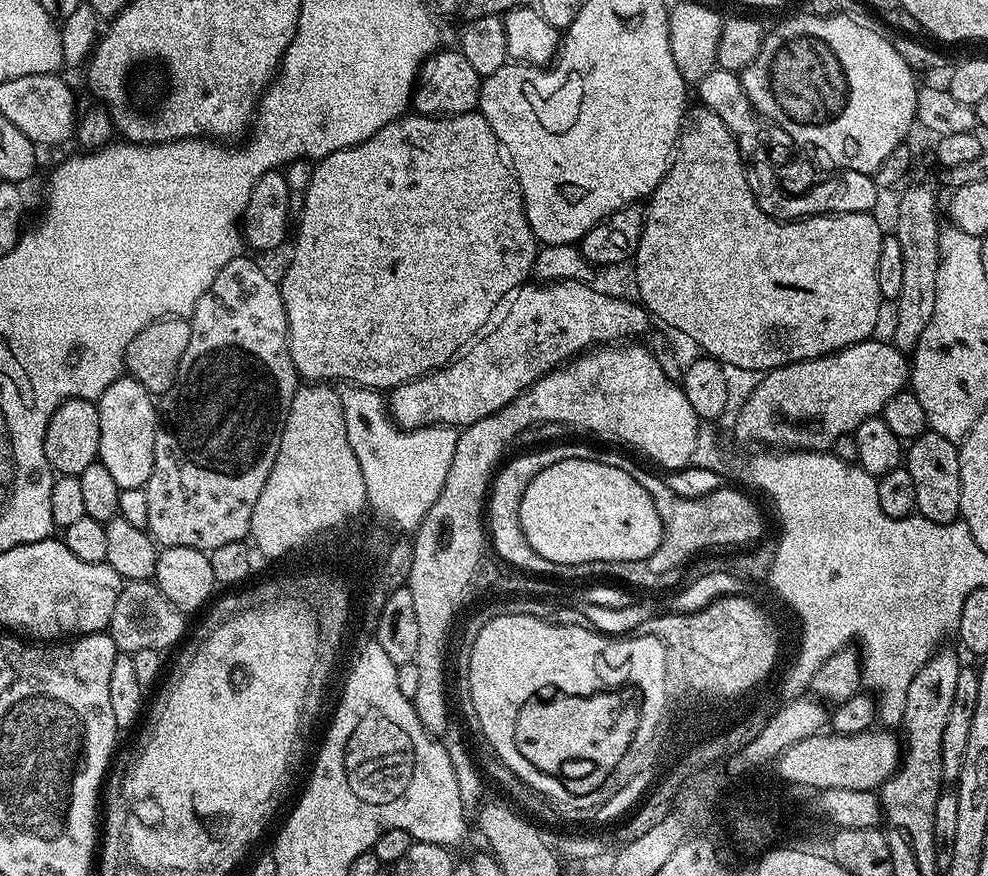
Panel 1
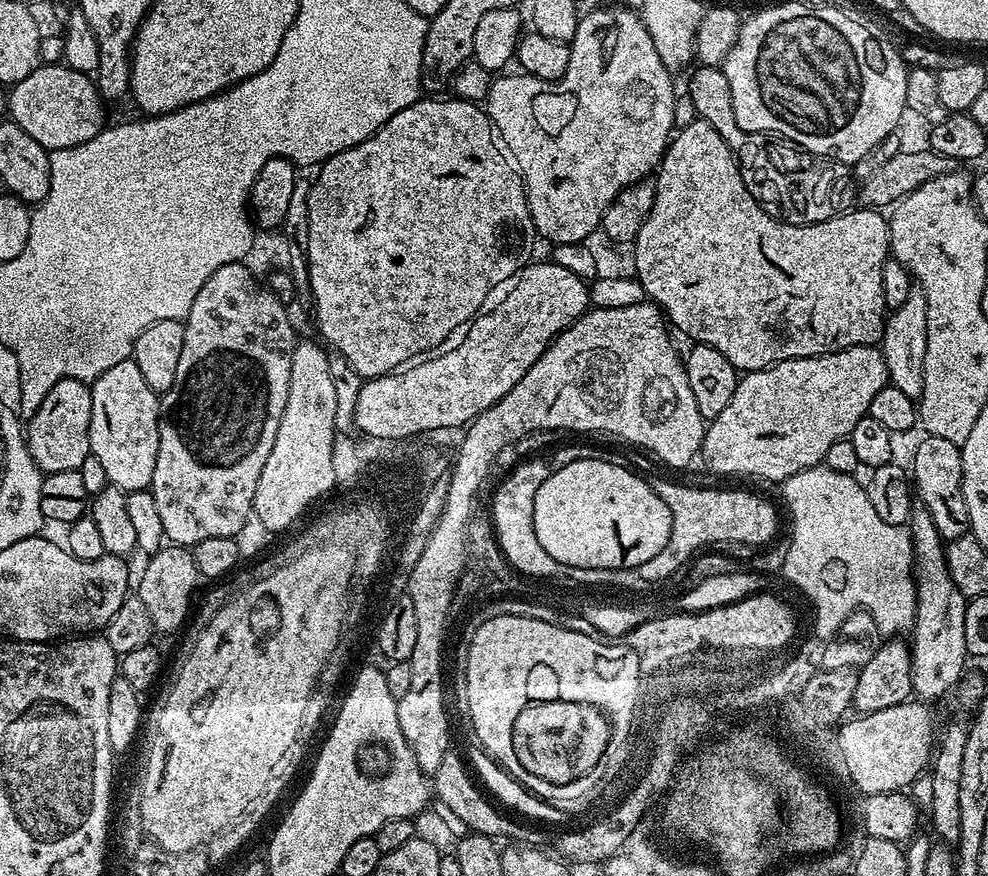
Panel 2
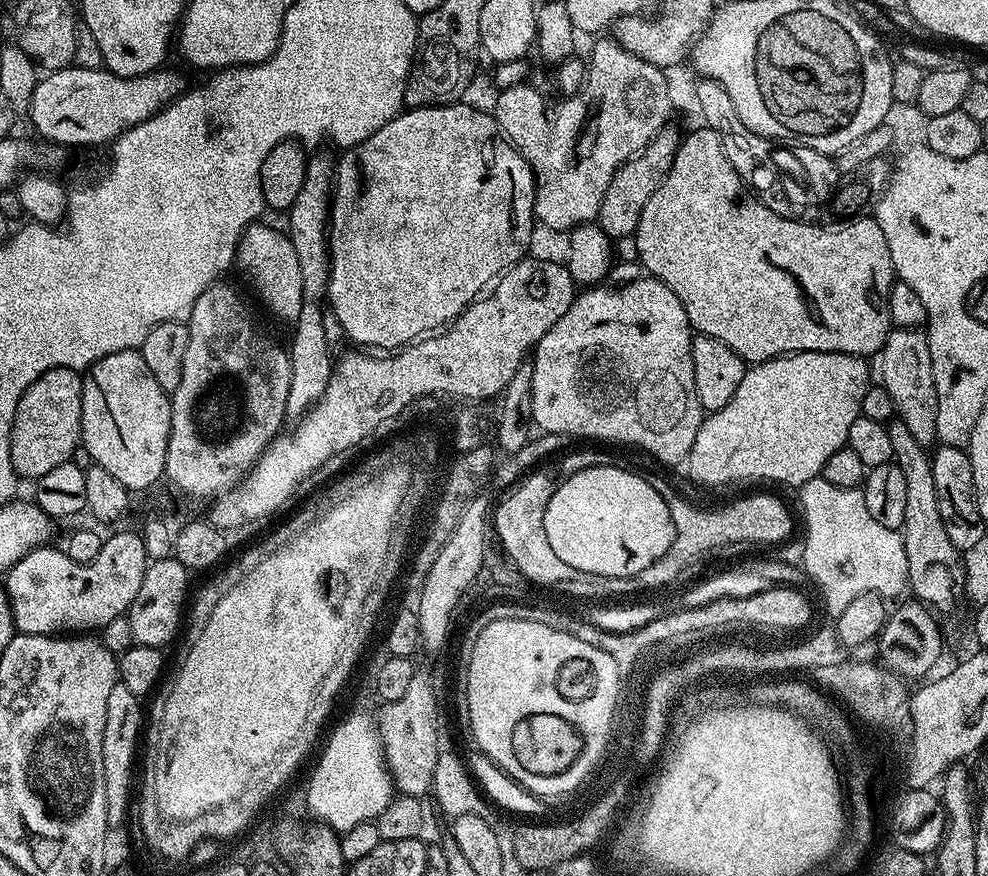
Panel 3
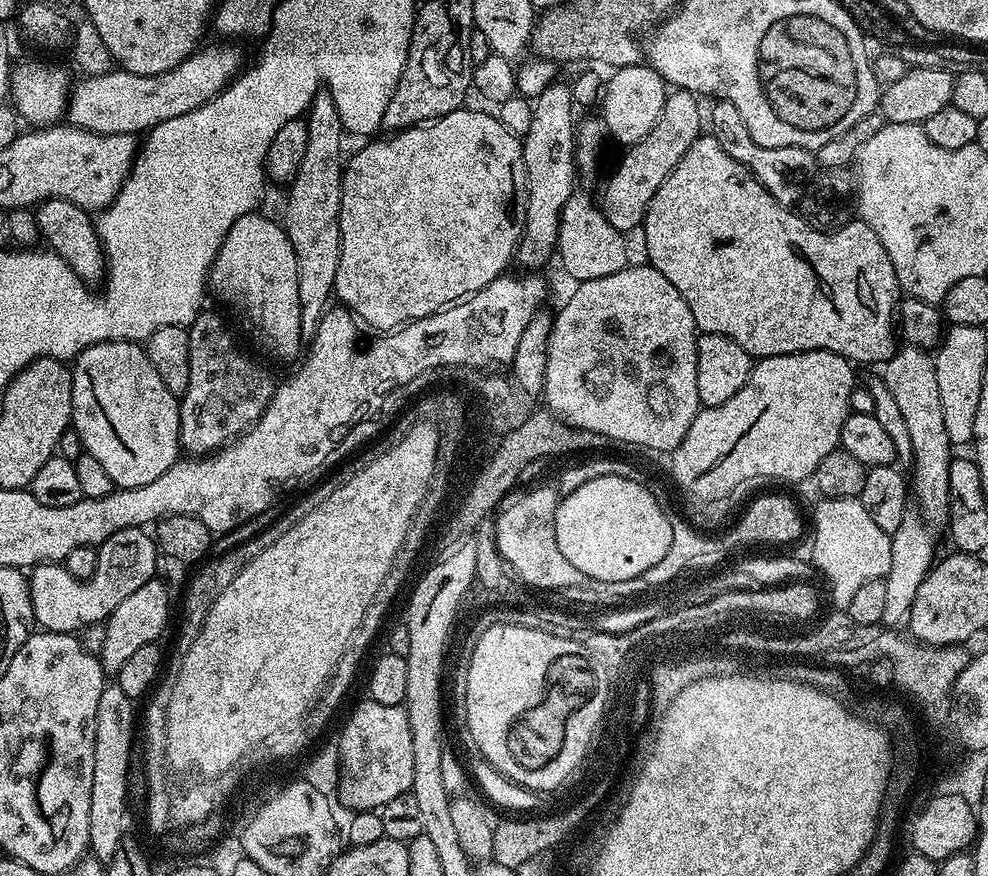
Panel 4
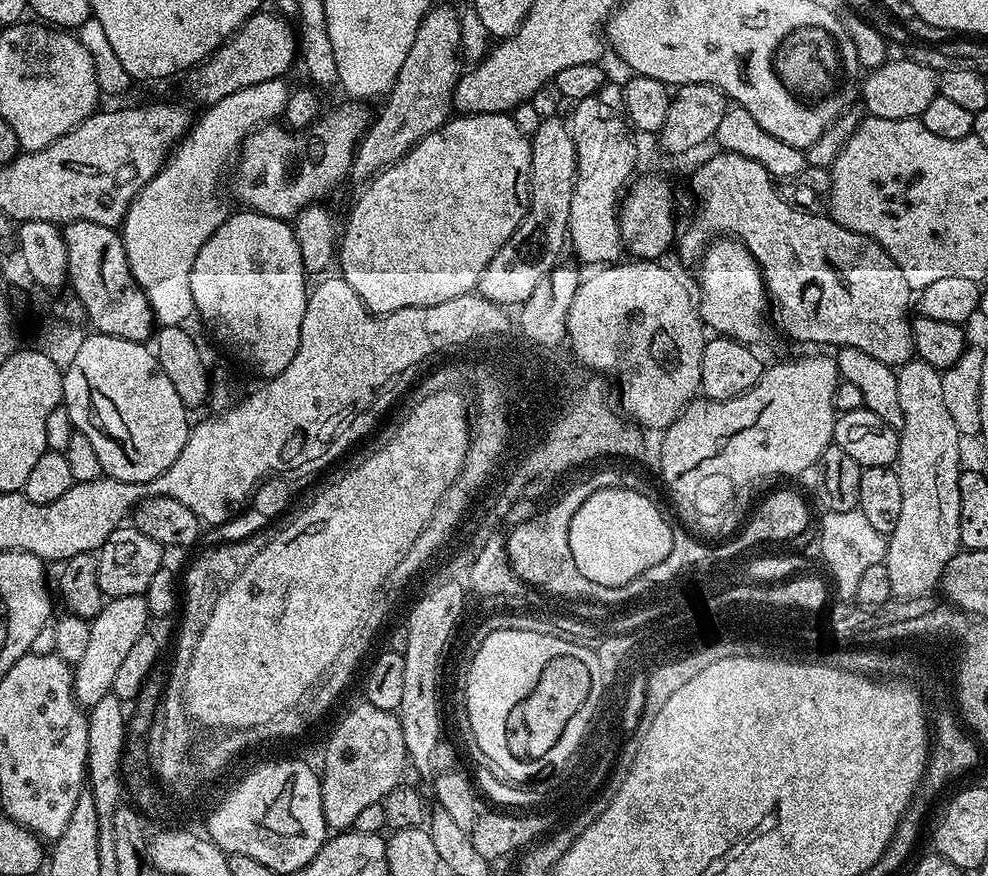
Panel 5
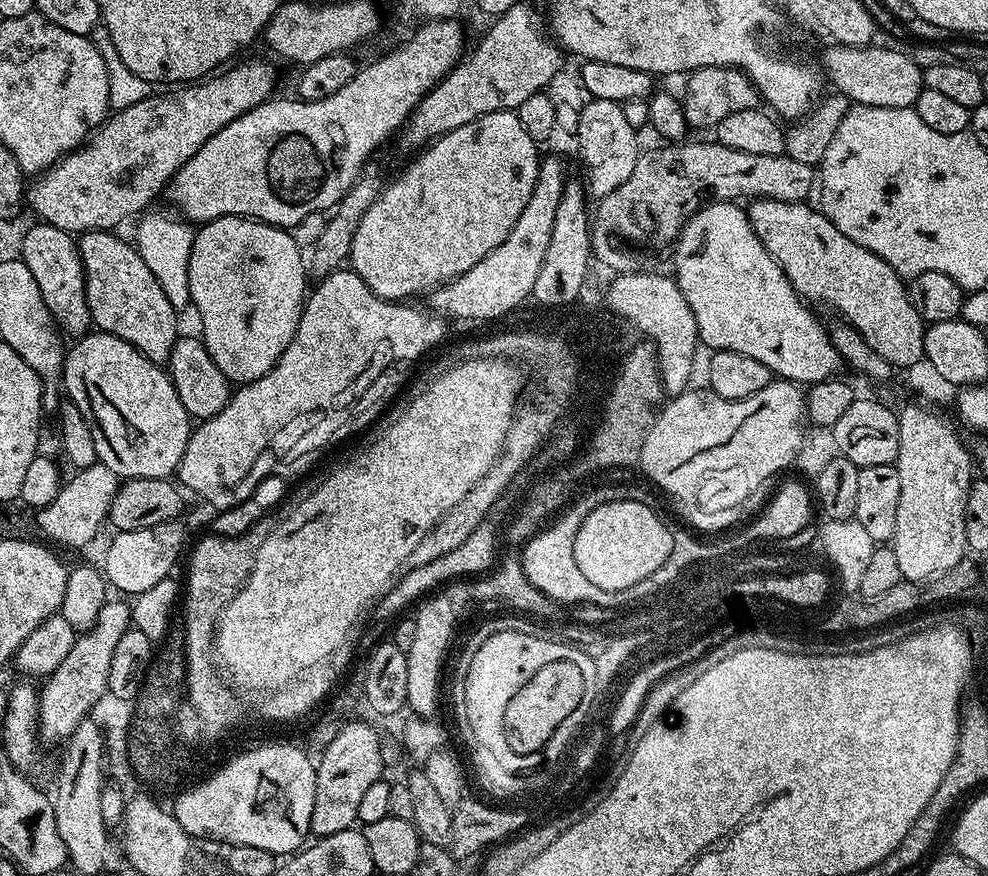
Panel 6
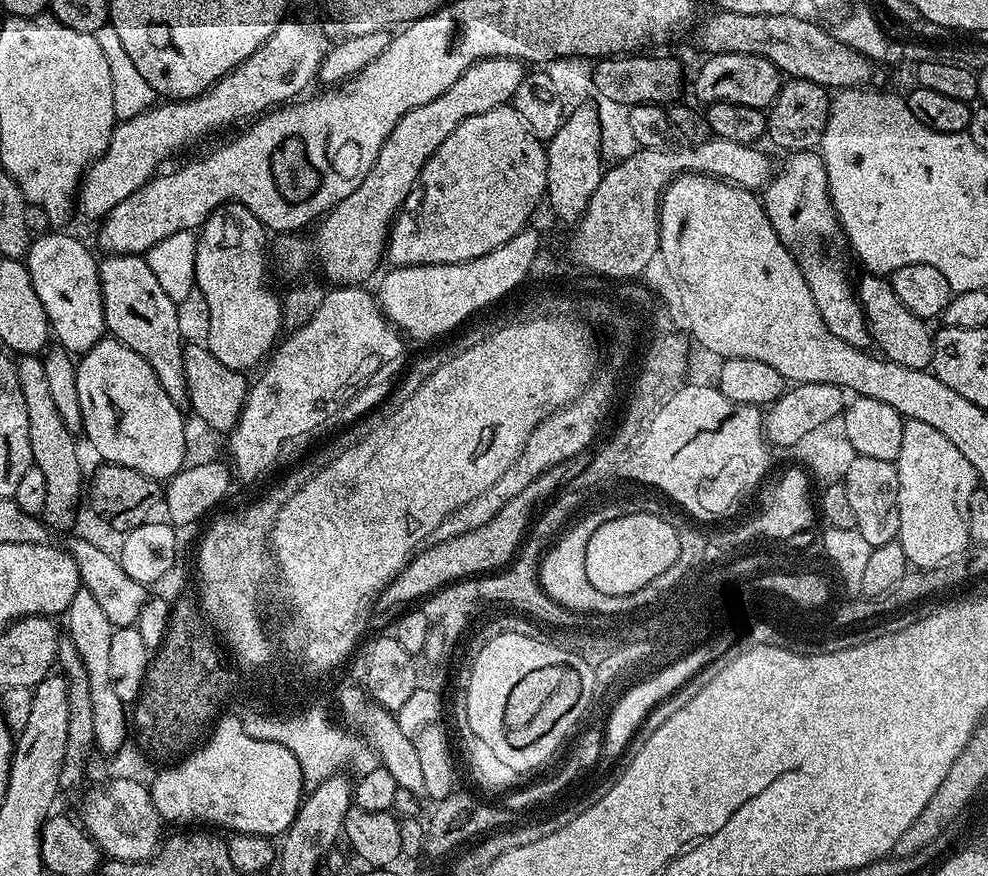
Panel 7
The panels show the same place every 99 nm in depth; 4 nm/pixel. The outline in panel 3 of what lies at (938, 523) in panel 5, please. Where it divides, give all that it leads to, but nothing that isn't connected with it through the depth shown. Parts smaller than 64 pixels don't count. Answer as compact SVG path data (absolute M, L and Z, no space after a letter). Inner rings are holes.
M893 327L889 331L884 349L878 353L880 360L879 383L894 398L896 416L918 443L931 445L936 440L936 391L934 370L930 362L928 338L923 331L915 328Z

